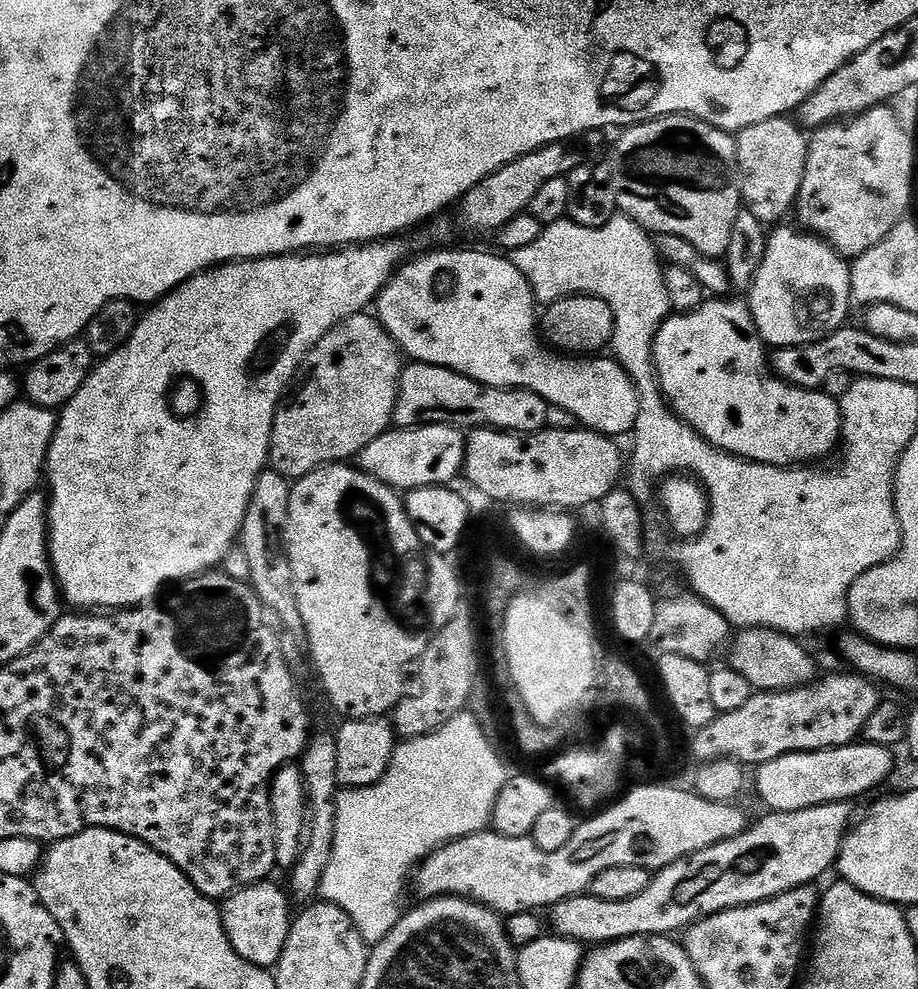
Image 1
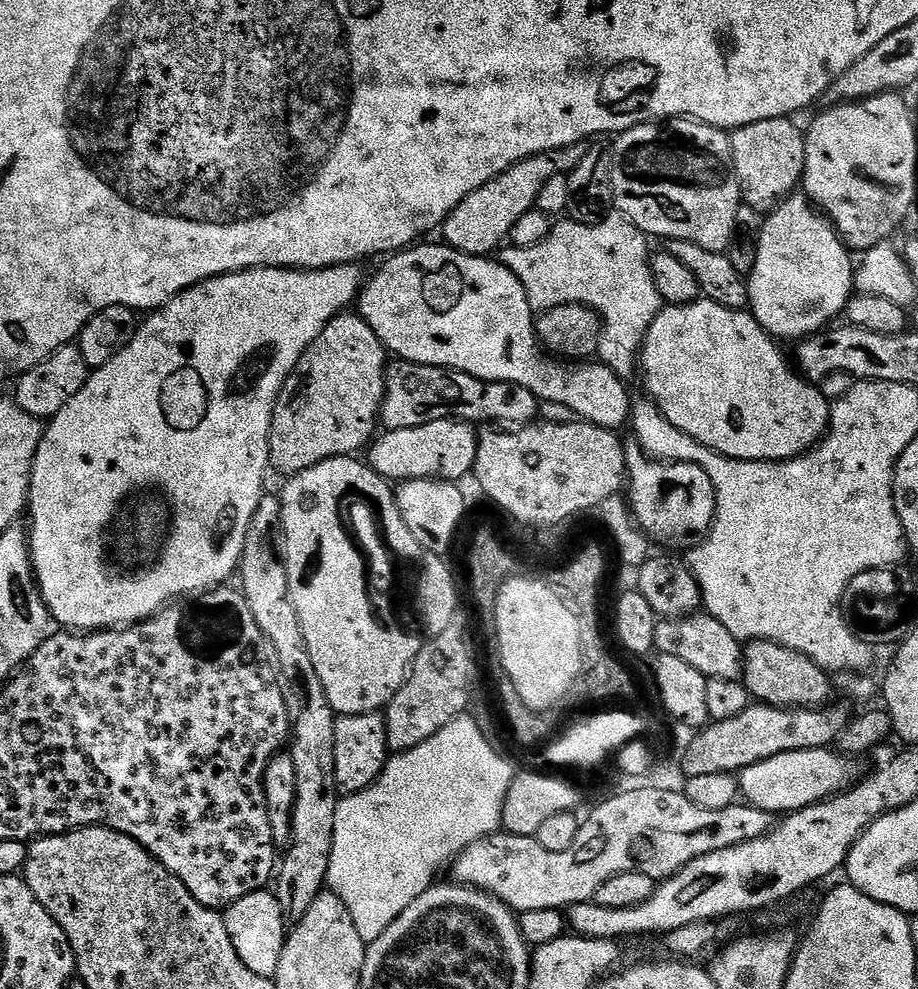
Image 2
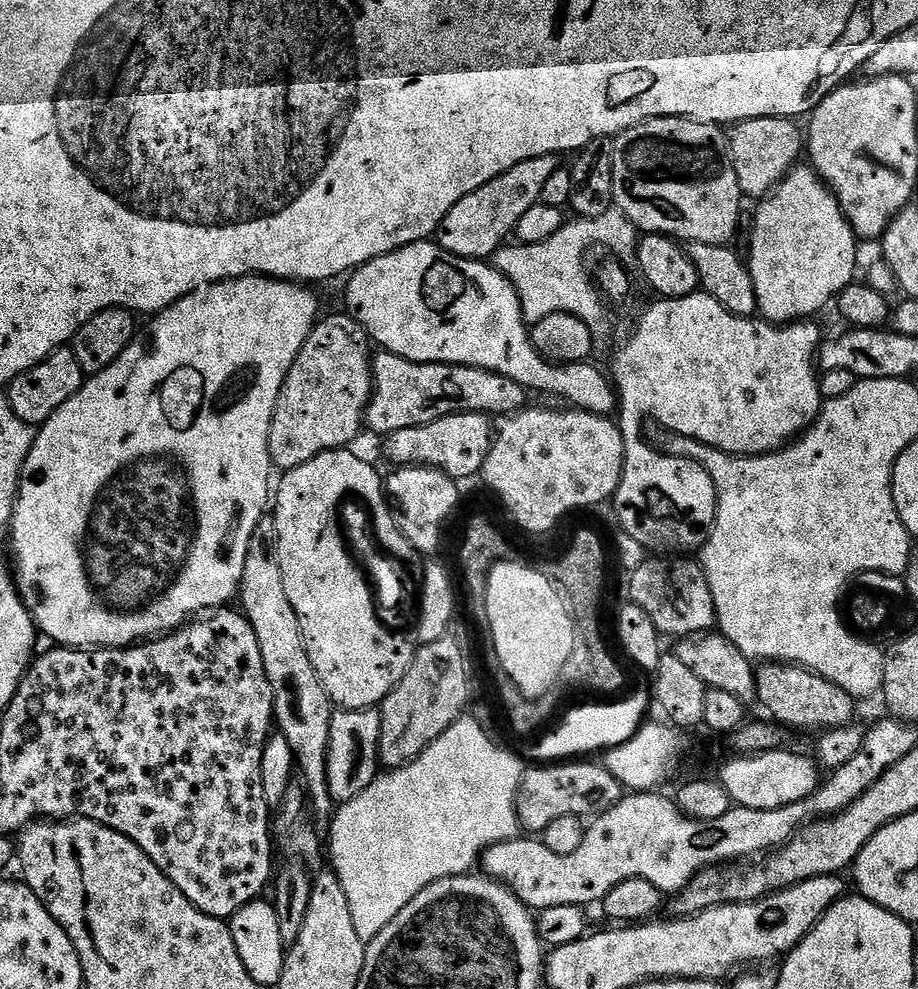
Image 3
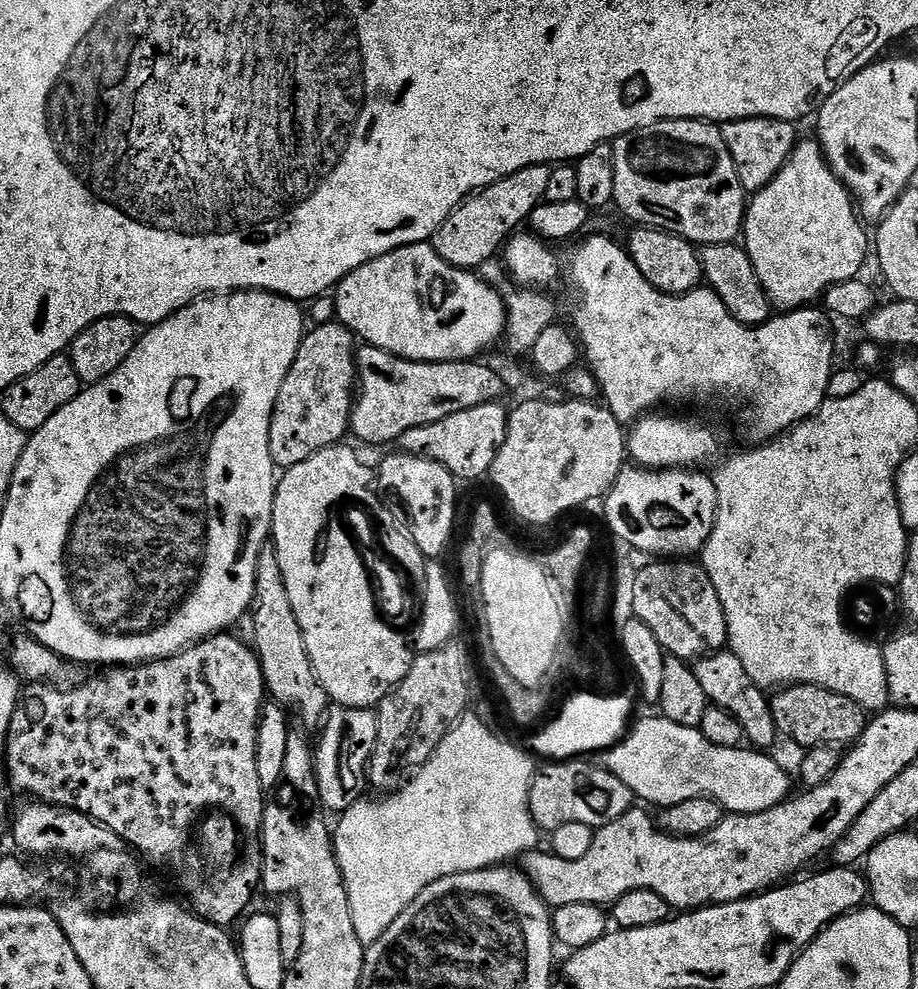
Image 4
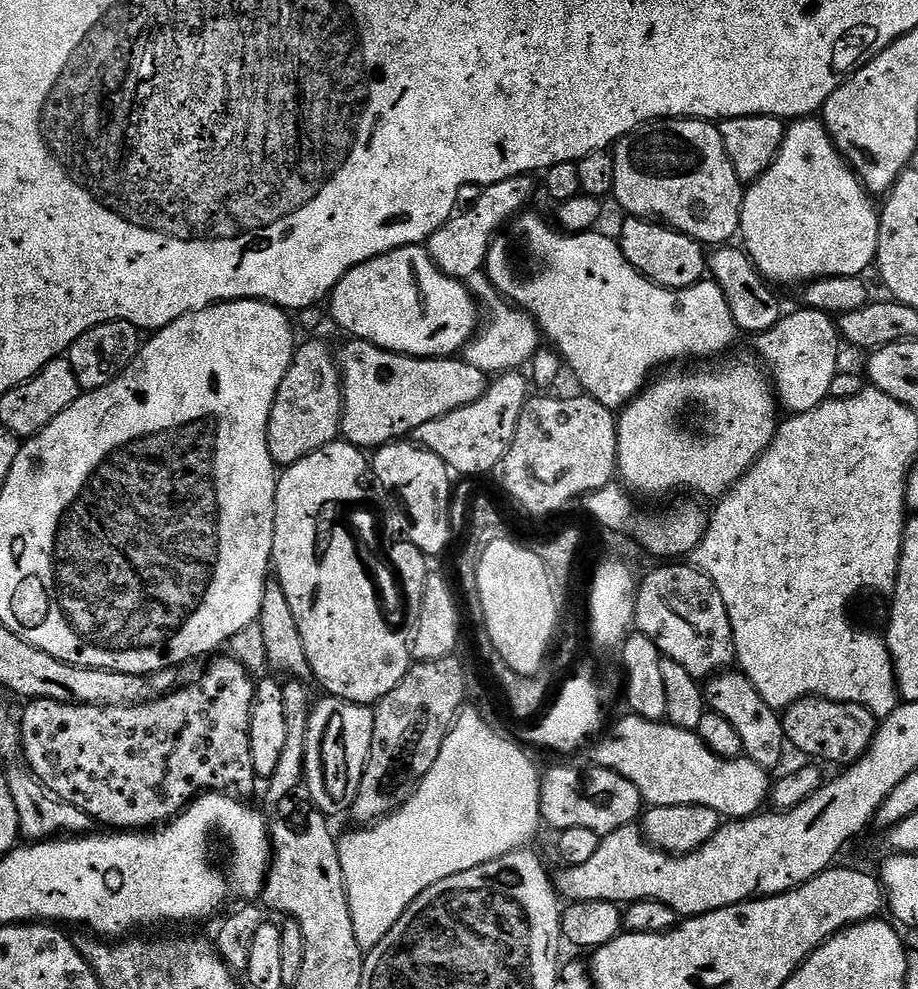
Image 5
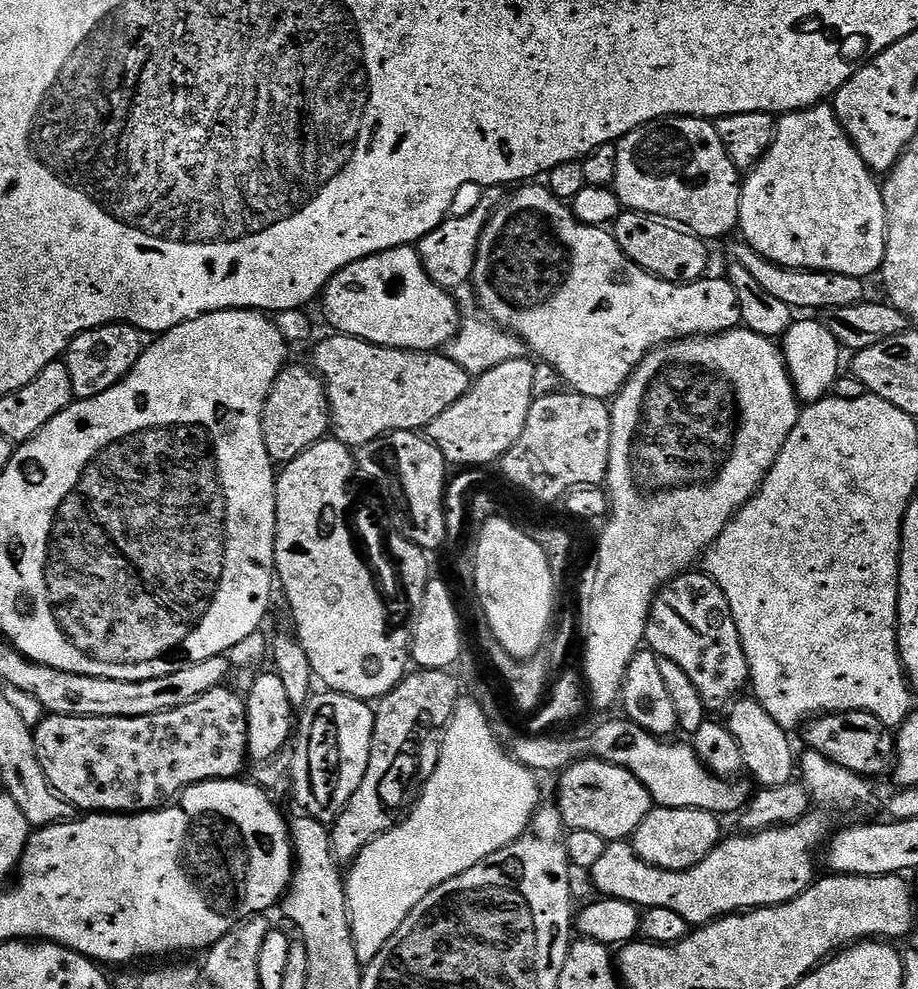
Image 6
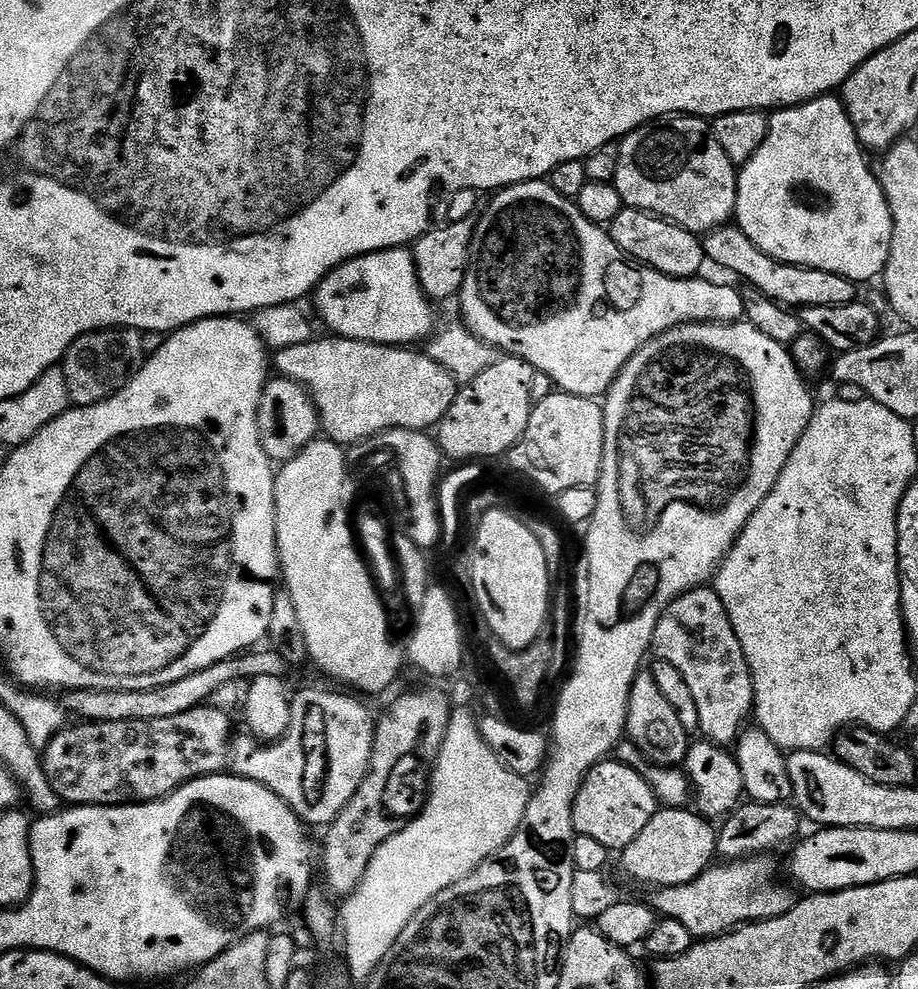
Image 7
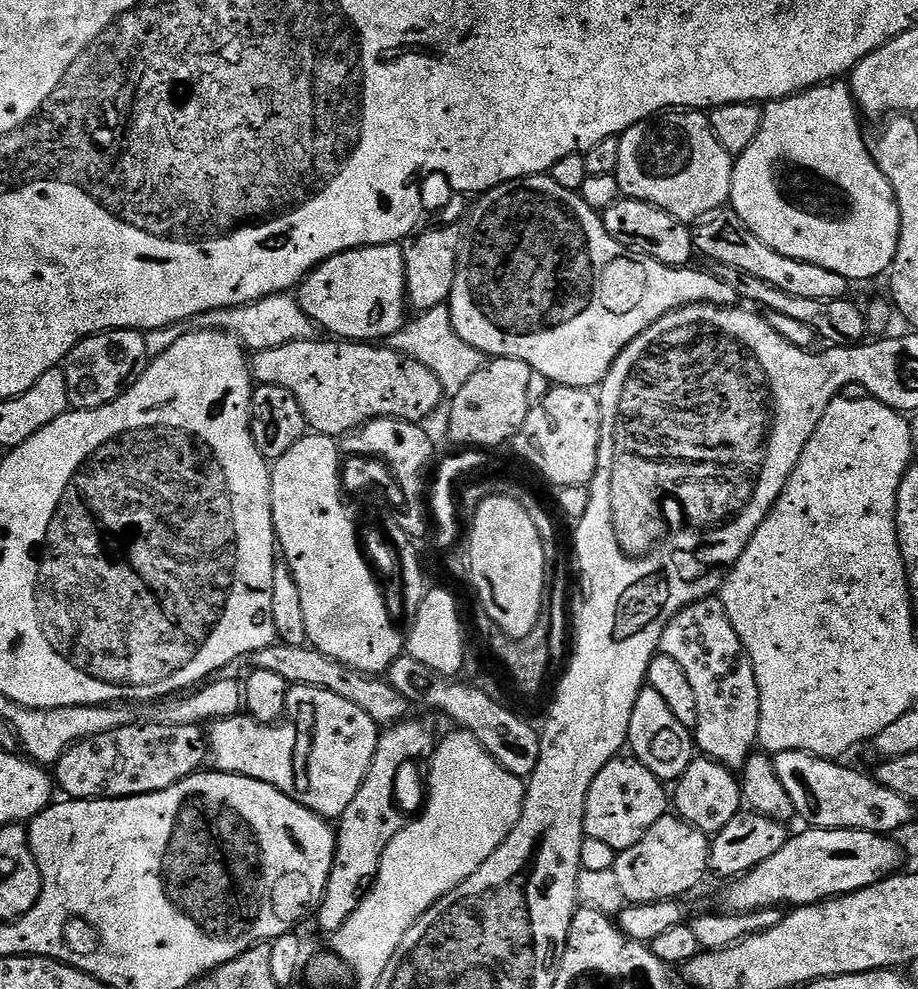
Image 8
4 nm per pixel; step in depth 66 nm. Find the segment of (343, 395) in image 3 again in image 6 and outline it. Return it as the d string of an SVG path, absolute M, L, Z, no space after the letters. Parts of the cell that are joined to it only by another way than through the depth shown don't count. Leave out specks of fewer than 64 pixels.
M289 363L278 374L266 398L262 434L270 458L280 466L298 458L310 446L329 435L332 411L328 409L328 390L311 367Z

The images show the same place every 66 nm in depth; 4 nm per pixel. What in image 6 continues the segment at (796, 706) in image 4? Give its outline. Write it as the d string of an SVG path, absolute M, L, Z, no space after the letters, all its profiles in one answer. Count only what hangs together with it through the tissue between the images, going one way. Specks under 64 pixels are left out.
M865 712L821 714L803 725L804 740L811 751L822 754L830 762L865 778L880 776L894 764L894 736L878 718Z

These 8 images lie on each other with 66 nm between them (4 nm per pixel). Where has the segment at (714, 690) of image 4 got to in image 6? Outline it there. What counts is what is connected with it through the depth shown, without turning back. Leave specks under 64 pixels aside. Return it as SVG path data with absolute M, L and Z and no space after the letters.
M740 698L727 709L726 723L738 750L742 750L744 772L757 780L760 788L774 788L793 783L798 772L798 756L792 753L792 744L788 741L789 733L754 698Z

